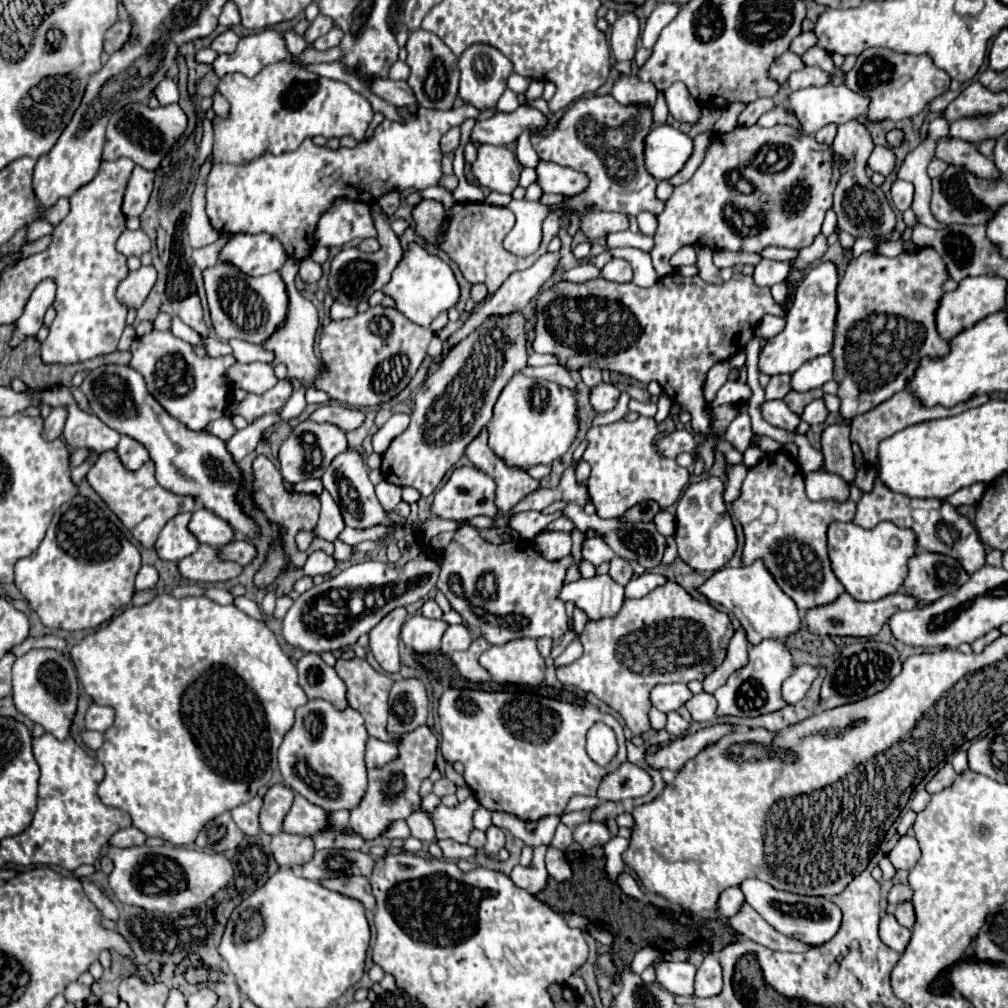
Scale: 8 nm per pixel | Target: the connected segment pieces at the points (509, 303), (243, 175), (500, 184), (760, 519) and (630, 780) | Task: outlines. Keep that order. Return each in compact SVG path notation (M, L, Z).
M553 252L553 254L545 254L545 256L541 256L531 268L527 268L527 270L521 270L521 272L513 272L507 280L505 280L505 284L493 294L493 298L489 300L489 302L485 302L483 306L481 306L481 310L479 312L475 312L465 324L463 324L463 328L459 328L459 330L455 330L445 342L443 342L443 356L447 356L447 352L457 344L457 342L461 342L469 332L473 332L483 320L487 320L491 314L509 314L509 312L517 312L517 310L523 310L525 306L527 306L527 302L529 300L533 300L539 292L541 292L541 288L553 278L553 274L555 274L555 270L557 270L557 266L559 266L559 260L561 260L561 256L559 256L559 252Z
M463 104L463 106L451 108L451 110L427 110L427 108L423 108L423 106L417 106L417 112L415 112L415 114L411 114L409 108L397 108L397 112L399 112L399 116L403 118L403 122L393 122L393 120L387 120L387 118L385 118L385 120L373 130L373 136L361 140L355 148L331 150L329 146L315 146L315 144L311 142L311 138L307 138L307 140L303 140L303 144L301 144L295 152L283 152L283 154L279 154L279 156L271 156L271 154L259 156L259 160L251 160L251 164L243 164L243 166L235 166L235 164L213 164L213 168L211 168L209 176L207 176L207 192L205 192L207 216L209 216L211 226L213 226L217 232L221 232L221 234L239 234L239 232L243 232L243 234L255 234L255 232L269 232L269 234L273 234L275 238L279 238L279 242L283 244L283 250L287 252L289 258L301 262L301 260L305 260L305 258L309 256L309 252L315 248L315 228L317 228L317 222L319 222L319 218L333 206L335 200L345 198L345 200L355 200L355 202L367 202L367 204L371 204L371 202L379 200L383 194L393 192L393 190L405 192L405 190L409 190L409 188L413 188L413 190L425 190L425 188L429 188L429 186L435 186L435 184L439 182L439 178L441 178L441 150L439 150L439 140L441 140L441 136L443 136L449 128L461 126L463 120L467 120L467 118L479 118L479 114L481 114L479 108L475 108L475 106L471 106L471 104Z
M481 144L477 148L473 174L481 186L493 192L511 194L517 188L519 172L521 172L521 166L515 154L507 146Z
M777 452L765 456L757 466L749 468L749 474L743 480L741 496L731 506L745 532L743 564L751 564L755 558L761 558L781 590L793 598L799 610L831 604L831 600L837 600L845 592L843 584L839 584L831 570L825 532L835 520L851 522L855 518L857 504L853 500L809 500L803 488L799 464L793 462L787 452Z
M625 762L617 772L609 774L603 778L599 790L603 790L603 794L597 792L599 800L611 800L611 802L623 802L623 800L633 800L633 798L639 798L639 796L645 796L649 790L651 790L653 782L651 782L651 776Z

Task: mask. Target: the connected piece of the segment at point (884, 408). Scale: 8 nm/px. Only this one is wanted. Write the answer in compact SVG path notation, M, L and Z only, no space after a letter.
M901 390L897 392L895 396L891 396L889 400L881 402L879 406L875 406L873 410L865 412L865 414L859 414L853 418L851 422L851 442L857 442L863 456L865 456L865 462L875 468L875 472L879 472L879 444L881 440L897 434L899 430L905 430L907 426L913 426L917 422L927 422L927 420L935 420L935 418L945 418L945 416L955 416L955 414L961 414L969 408L977 408L981 404L985 404L987 400L973 400L973 402L961 402L953 408L943 408L943 406L935 406L935 408L923 408L923 404L919 404L919 400L915 400L915 396L911 396L911 392L907 390Z

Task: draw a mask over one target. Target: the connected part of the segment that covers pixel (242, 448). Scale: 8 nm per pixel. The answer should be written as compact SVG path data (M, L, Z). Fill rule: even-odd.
M269 412L267 416L259 416L259 420L251 422L245 430L237 430L231 440L227 440L227 450L239 462L247 454L255 450L255 446L263 440L263 434L279 422L279 412Z

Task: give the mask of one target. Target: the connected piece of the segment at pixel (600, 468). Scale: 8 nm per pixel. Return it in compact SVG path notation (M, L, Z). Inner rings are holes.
M625 418L607 424L607 426L591 426L587 432L587 450L583 452L583 460L591 464L591 476L587 480L587 488L589 488L589 496L595 504L595 510L601 518L613 518L613 516L621 516L623 512L627 512L627 508L643 502L643 500L655 500L661 508L667 508L671 504L675 504L685 488L685 484L689 482L689 474L687 468L681 468L675 460L669 458L659 458L655 454L653 448L653 438L659 430L673 430L673 420L667 418L661 426L655 424L655 420L635 420L635 422L627 422Z

